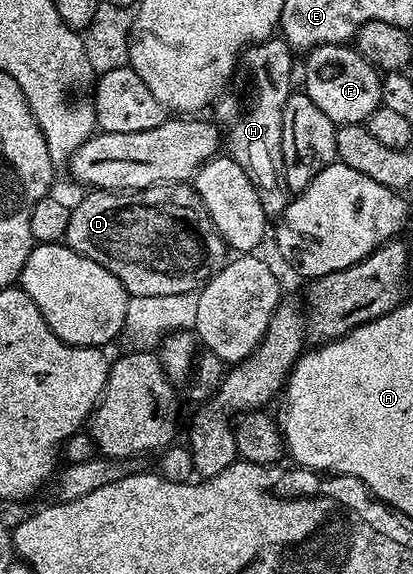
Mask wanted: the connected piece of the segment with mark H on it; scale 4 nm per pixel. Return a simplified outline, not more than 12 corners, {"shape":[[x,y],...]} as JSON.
{"shape":[[282,38],[244,48],[213,104],[261,210],[293,195],[281,154],[293,91]]}

